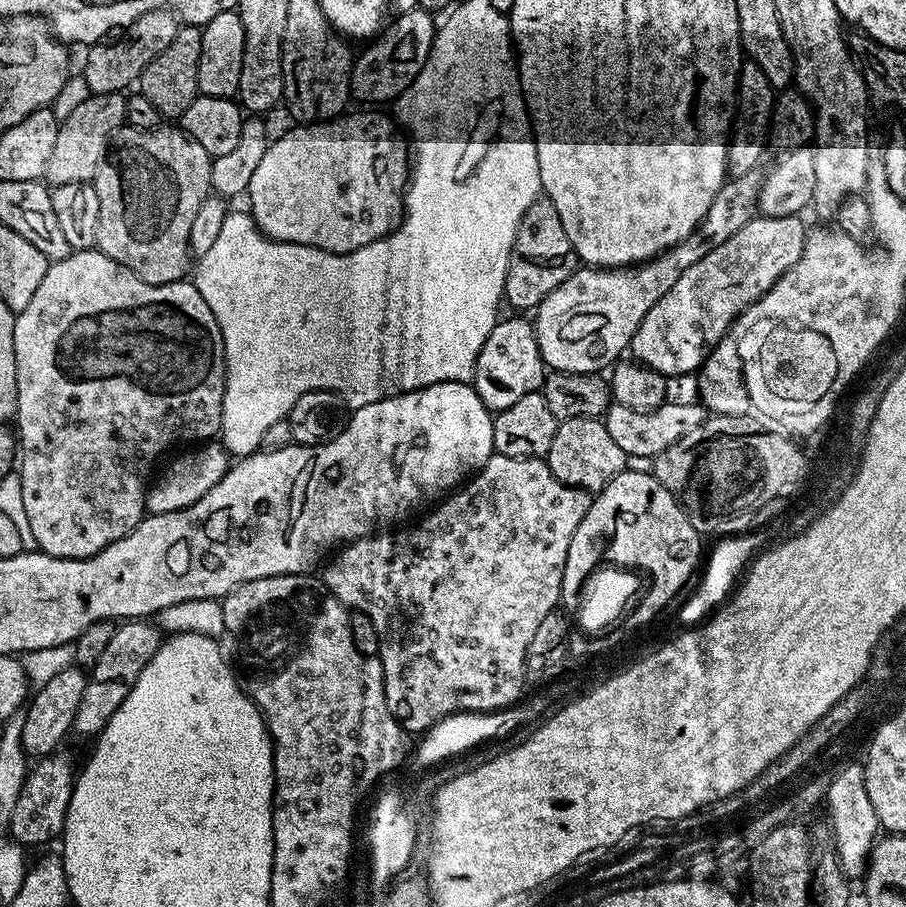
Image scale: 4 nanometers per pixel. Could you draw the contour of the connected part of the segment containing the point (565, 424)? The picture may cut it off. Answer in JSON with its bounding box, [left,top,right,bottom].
[546,416,626,494]

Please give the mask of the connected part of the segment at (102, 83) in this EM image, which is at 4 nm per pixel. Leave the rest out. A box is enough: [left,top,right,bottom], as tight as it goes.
[82,8,181,96]

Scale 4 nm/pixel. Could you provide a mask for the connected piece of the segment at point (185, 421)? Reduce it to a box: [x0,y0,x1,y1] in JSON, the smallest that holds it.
[14,248,224,560]

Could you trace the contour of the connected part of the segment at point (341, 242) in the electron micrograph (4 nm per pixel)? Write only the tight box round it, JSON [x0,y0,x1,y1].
[246,112,410,254]

